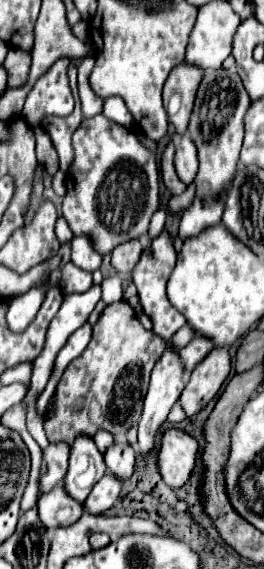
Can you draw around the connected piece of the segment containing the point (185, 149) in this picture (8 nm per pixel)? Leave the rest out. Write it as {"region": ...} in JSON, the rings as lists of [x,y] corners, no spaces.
{"region":[[[188,132],[182,136],[180,146],[176,148],[176,156],[174,156],[174,168],[178,178],[188,186],[192,184],[192,180],[196,178],[198,172],[198,158],[196,158],[196,146],[192,144],[192,138],[188,136]]]}

